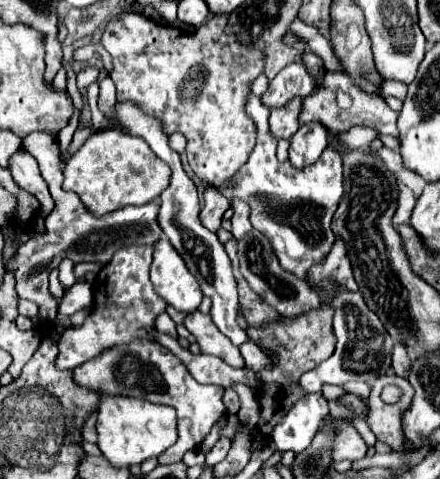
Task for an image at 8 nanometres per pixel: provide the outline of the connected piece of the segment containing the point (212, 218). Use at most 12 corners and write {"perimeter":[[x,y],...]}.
{"perimeter":[[207,186],[201,224],[213,234],[221,228],[229,202]]}

